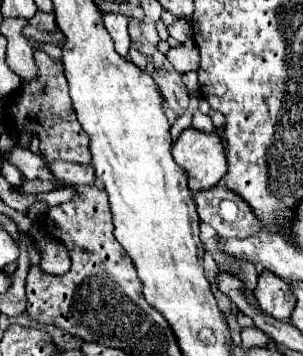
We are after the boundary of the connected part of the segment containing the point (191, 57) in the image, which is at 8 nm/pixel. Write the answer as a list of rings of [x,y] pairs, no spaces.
[[[193,39],[187,40],[179,47],[171,47],[166,56],[181,74],[197,71],[199,68],[199,50]]]

